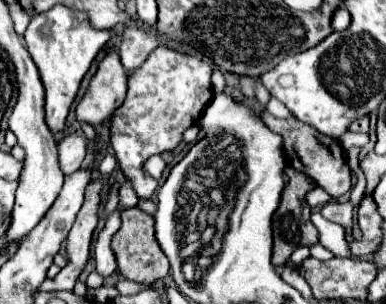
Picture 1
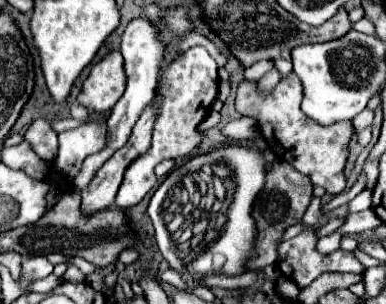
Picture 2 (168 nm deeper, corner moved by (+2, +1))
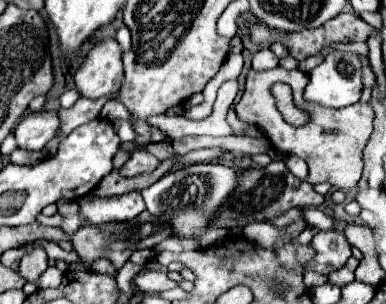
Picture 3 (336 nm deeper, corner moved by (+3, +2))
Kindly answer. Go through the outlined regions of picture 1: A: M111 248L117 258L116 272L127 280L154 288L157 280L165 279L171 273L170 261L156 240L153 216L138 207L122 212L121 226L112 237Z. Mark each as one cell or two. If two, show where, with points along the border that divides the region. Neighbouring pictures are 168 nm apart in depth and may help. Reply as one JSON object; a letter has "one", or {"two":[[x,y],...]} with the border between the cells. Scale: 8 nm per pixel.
{"A":"one"}

